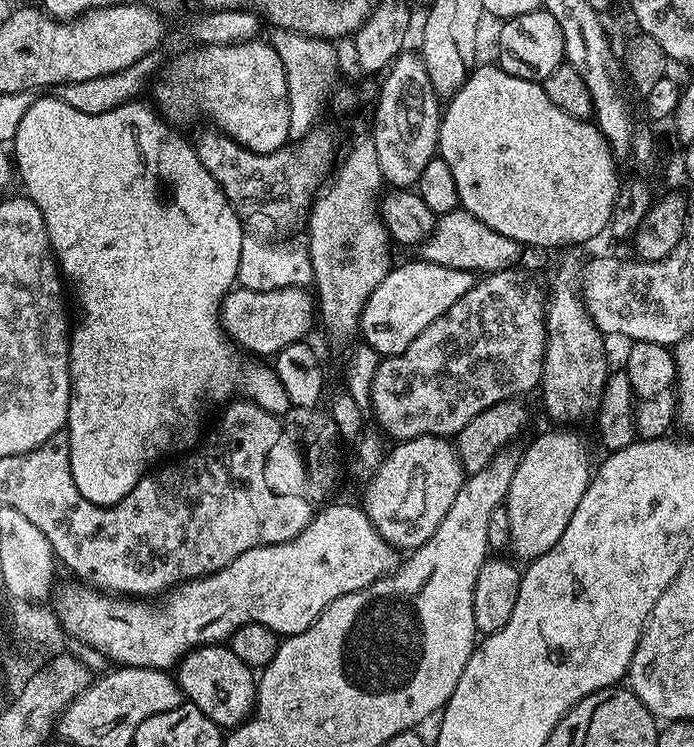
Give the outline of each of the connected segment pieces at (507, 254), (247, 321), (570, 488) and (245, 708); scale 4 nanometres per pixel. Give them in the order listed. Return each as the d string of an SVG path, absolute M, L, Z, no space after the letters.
M457 210L439 217L436 229L422 246L423 259L438 266L461 268L473 274L491 274L493 272L507 272L515 269L520 255L526 252L525 245L514 242L514 238L506 238L506 234L498 234L474 214Z
M304 286L269 292L237 287L225 296L222 305L222 323L229 337L246 352L250 351L247 353L260 358L275 357L286 346L301 343L315 320L317 323L318 304L313 293Z
M552 430L556 432L544 432L528 449L524 456L519 457L514 478L510 478L510 490L506 497L506 509L508 508L508 540L516 551L517 561L531 562L546 554L562 538L562 530L570 523L578 502L582 502L582 494L586 494L590 479L590 467L584 457L584 450L579 442L572 436L567 436L567 431Z
M215 643L193 649L180 661L178 679L180 688L183 689L185 697L190 703L198 710L202 710L202 714L206 714L206 718L213 720L221 730L239 727L248 720L256 707L257 677L254 675L253 669L248 668L246 662L242 662L242 658L238 658L238 654L232 652L231 647Z

